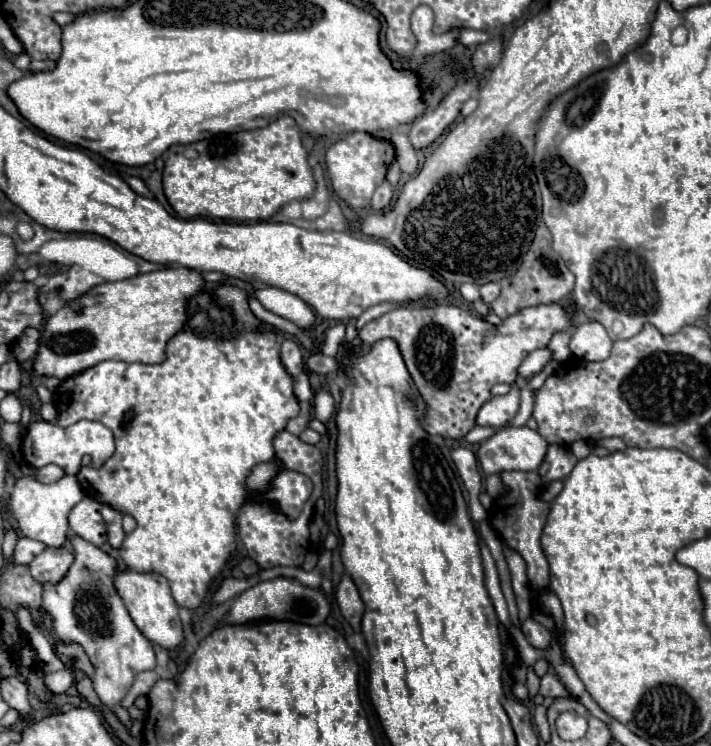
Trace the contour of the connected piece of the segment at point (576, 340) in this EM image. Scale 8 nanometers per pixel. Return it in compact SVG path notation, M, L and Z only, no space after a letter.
M584 322L576 328L570 340L570 350L574 356L588 362L606 360L612 350L612 340L600 322Z

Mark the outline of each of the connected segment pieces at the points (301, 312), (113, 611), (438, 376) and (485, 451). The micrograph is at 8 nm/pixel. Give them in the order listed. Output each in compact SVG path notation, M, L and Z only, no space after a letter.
M256 286L254 296L260 300L260 304L266 310L294 322L296 326L300 326L304 330L308 330L316 320L314 310L302 298L298 298L296 294L290 294L290 292L282 290L282 288L276 288L276 286L258 288Z
M70 536L70 542L74 546L74 562L64 580L42 586L42 610L52 620L52 632L60 638L60 642L76 642L84 648L94 666L92 684L98 698L116 714L126 730L130 730L132 718L128 710L120 706L120 702L140 672L154 670L154 648L140 634L122 598L116 594L116 560L80 536Z
M436 304L432 308L422 306L404 306L398 310L392 310L372 322L368 322L360 332L358 338L362 340L362 350L368 350L372 344L392 338L400 354L406 362L406 368L426 402L426 414L420 418L422 428L428 434L438 434L442 438L464 438L476 424L476 414L482 408L482 404L492 396L490 388L498 382L514 384L516 382L516 370L520 362L534 350L544 348L554 332L566 330L572 322L572 312L560 304L540 304L534 308L524 308L516 312L514 316L508 316L500 326L492 326L490 322L478 318L476 314L462 310L458 306L450 304Z
M504 426L498 432L494 432L488 440L484 440L476 452L476 458L480 462L480 468L484 474L498 474L504 470L520 470L520 472L532 472L538 470L548 450L548 442L532 428L528 426Z

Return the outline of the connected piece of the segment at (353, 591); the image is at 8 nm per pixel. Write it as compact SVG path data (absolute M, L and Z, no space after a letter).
M348 574L342 576L340 586L336 590L336 598L342 610L342 616L350 622L350 626L354 628L354 632L360 632L360 622L362 622L362 614L364 614L364 602L358 594L358 588L354 586L352 578Z

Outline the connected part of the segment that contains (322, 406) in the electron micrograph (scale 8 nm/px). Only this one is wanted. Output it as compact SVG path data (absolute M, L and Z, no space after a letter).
M318 392L314 396L314 414L320 422L328 422L334 414L334 398L330 392Z

